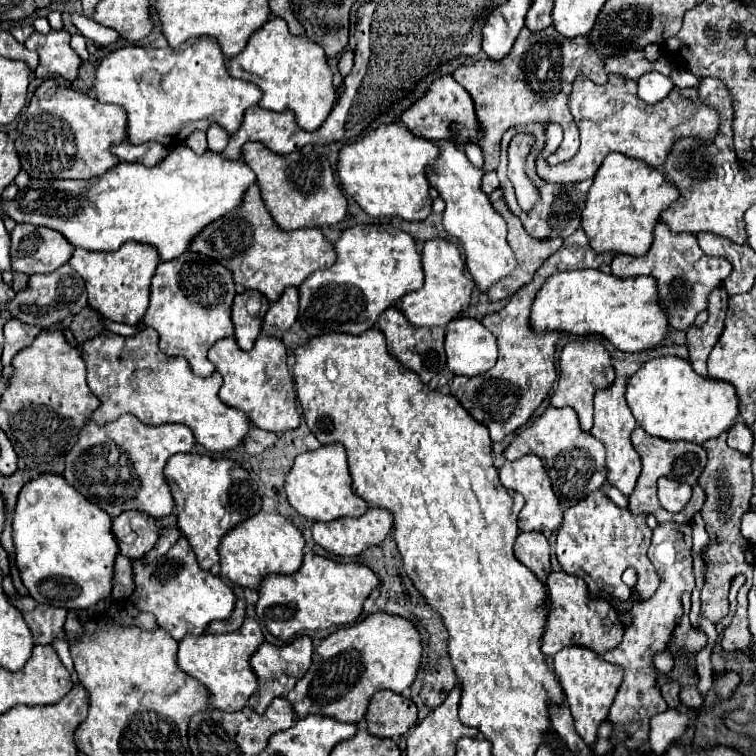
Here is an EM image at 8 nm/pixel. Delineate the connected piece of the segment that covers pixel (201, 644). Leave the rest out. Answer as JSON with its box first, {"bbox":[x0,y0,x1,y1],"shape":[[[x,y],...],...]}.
{"bbox":[177,617,263,711],"shape":[[[245,617],[243,625],[225,635],[185,635],[177,647],[177,665],[181,671],[205,685],[209,705],[221,711],[237,711],[247,705],[247,699],[257,689],[257,677],[249,665],[249,657],[263,643],[261,627],[255,619]]]}

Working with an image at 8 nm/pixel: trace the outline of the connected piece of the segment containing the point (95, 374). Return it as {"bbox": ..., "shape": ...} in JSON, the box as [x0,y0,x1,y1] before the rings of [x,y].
{"bbox":[81,327,249,453],"shape":[[[147,327],[131,337],[103,331],[81,345],[81,357],[87,365],[87,383],[101,401],[93,411],[91,421],[105,425],[129,413],[145,425],[181,423],[193,431],[199,445],[213,453],[235,449],[249,431],[249,419],[219,399],[219,373],[205,379],[197,377],[191,373],[189,363],[183,357],[161,353],[157,343],[157,331]]]}

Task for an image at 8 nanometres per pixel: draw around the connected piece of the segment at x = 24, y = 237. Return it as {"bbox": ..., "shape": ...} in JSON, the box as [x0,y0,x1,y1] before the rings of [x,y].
{"bbox":[11,225,73,273],"shape":[[[17,225],[11,233],[11,271],[13,273],[51,273],[65,265],[73,255],[73,247],[61,233],[53,229],[33,229],[33,225]]]}

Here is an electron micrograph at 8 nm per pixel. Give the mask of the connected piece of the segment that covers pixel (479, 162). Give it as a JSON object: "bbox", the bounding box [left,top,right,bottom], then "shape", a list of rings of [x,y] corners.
{"bbox":[465,143,483,167],"shape":[[[467,143],[465,145],[465,153],[467,153],[467,157],[469,157],[469,161],[473,163],[473,165],[477,165],[477,167],[483,167],[483,159],[481,159],[481,149],[479,149],[479,145],[477,143]]]}

